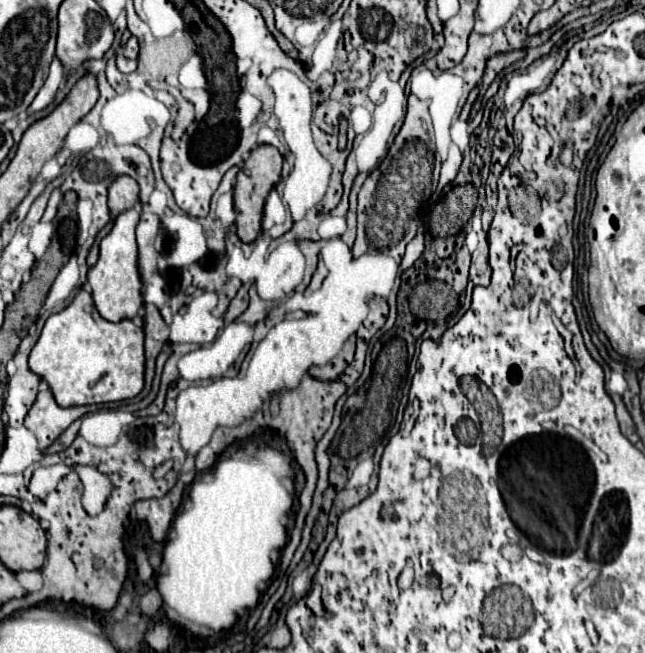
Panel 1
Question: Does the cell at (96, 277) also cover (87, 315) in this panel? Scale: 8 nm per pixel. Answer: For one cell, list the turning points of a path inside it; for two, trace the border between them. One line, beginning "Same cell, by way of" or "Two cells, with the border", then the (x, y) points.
Two cells, with the border (85, 286), (87, 286), (88, 291), (90, 291), (93, 297), (97, 312), (105, 320), (121, 322), (121, 320), (127, 319)

